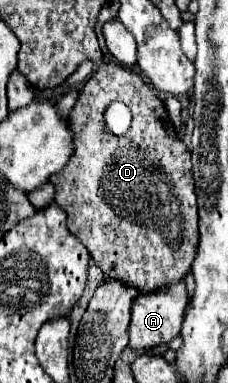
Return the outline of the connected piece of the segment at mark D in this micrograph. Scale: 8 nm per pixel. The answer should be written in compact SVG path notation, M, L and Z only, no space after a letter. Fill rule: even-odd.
M103 63L79 89L77 103L69 113L69 129L73 133L75 153L49 181L55 185L55 203L67 213L71 233L87 247L107 279L111 277L135 287L139 293L153 293L179 283L191 271L199 247L197 195L191 175L191 153L177 137L157 91L145 85L137 73L113 63ZM111 101L123 101L133 115L131 129L121 137L109 133L103 121L103 111Z

